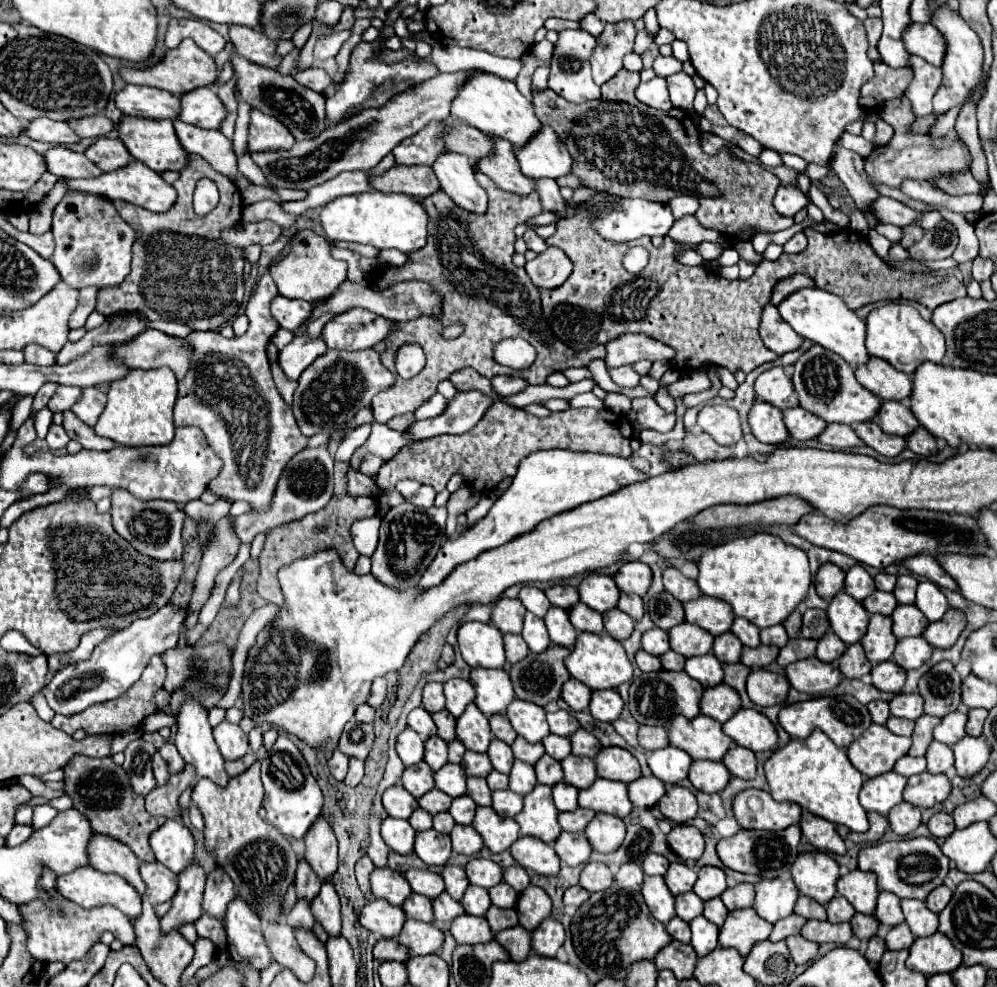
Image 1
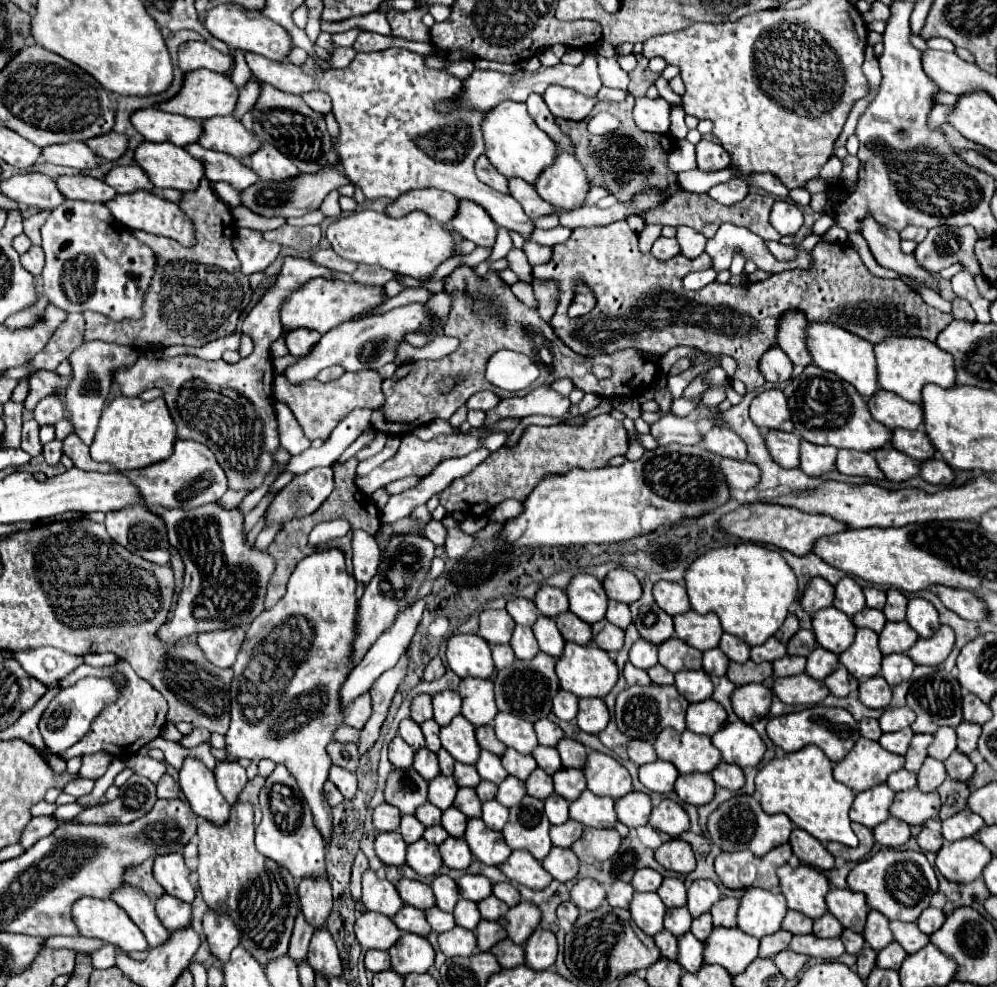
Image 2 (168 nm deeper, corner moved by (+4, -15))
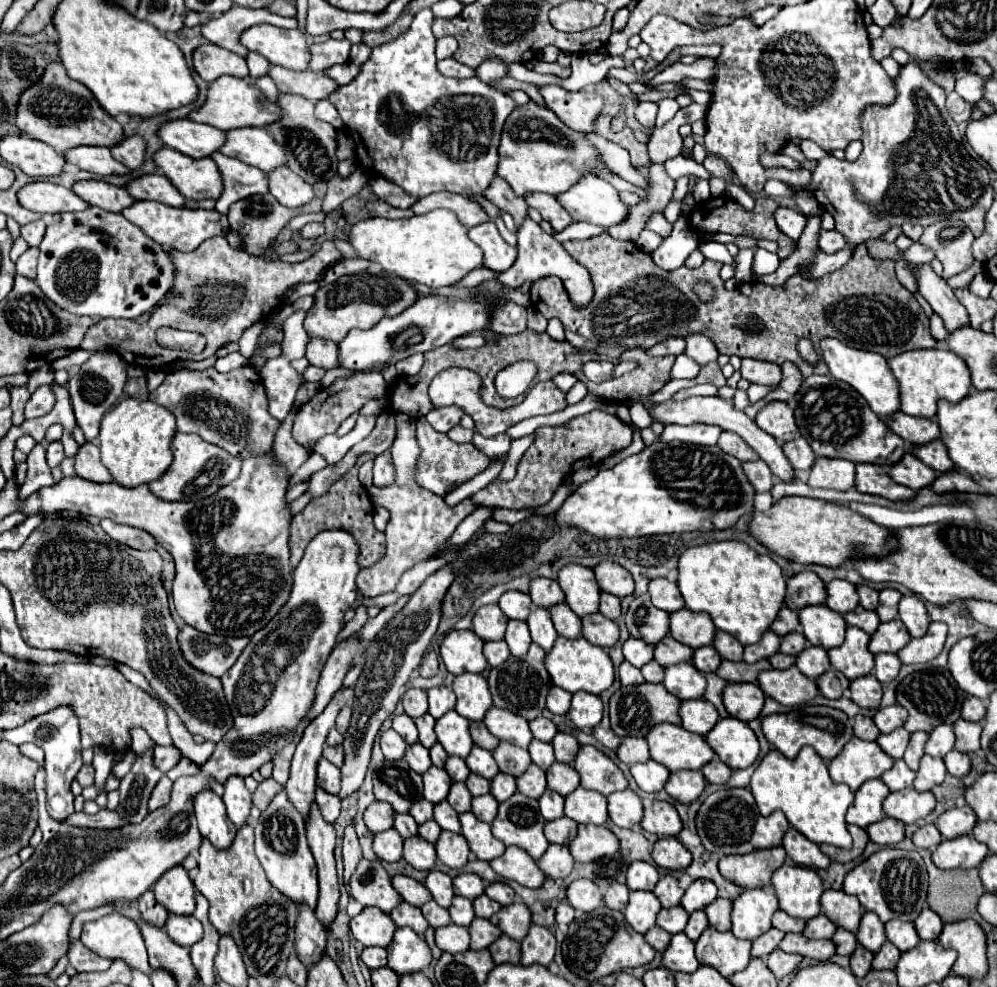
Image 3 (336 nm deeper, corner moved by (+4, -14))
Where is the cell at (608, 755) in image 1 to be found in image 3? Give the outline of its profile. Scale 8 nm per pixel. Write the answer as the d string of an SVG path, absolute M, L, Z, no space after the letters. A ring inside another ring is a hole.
M581 746L573 764L581 776L581 786L587 790L609 796L627 788L627 780L617 764L595 746Z

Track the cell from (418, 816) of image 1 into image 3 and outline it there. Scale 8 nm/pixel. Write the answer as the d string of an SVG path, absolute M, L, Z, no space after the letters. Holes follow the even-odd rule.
M395 814L395 822L393 822L393 828L403 836L403 838L409 838L409 836L415 836L417 834L417 822L409 816L409 814Z

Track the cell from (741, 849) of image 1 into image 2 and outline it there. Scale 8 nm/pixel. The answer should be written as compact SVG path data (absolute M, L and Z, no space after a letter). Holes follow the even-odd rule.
M779 845L767 855L757 857L751 851L737 853L719 853L715 859L715 871L721 883L729 889L777 889L779 877L777 867L785 865L791 857L791 845Z

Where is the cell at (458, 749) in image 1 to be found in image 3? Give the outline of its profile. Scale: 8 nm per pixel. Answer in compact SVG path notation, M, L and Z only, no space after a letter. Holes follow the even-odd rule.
M437 742L429 752L431 752L431 762L433 762L433 766L443 768L443 766L445 766L445 760L447 760L447 752L445 752L445 748Z

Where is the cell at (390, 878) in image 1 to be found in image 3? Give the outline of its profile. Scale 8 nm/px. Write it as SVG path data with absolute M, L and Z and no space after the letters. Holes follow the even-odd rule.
M377 860L359 862L355 874L349 880L349 896L363 906L377 906L387 914L401 902L401 896L391 886L391 878Z

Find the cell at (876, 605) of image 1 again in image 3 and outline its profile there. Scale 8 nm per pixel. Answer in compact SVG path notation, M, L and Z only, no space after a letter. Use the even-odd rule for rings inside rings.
M857 606L857 608L851 610L851 612L847 612L843 618L845 618L845 622L847 622L849 626L857 626L857 628L865 630L867 634L873 634L873 632L877 630L877 626L879 626L877 614L871 612L871 610L865 610L865 608L861 608L861 606Z

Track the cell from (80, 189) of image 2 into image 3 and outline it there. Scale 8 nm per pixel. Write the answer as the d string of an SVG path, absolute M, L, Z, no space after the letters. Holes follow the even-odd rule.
M101 180L77 182L73 186L73 192L79 198L83 198L89 206L97 206L103 210L107 208L109 212L121 212L135 202L135 198L131 198L131 194L127 194L125 188L119 188Z

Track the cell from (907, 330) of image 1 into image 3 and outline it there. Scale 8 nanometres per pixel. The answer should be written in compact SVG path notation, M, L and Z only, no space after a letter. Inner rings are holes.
M911 350L903 352L889 360L889 368L893 370L895 378L901 386L901 406L903 412L915 418L933 418L937 414L937 402L961 402L971 392L971 372L967 370L967 364L957 354L951 354L949 350Z

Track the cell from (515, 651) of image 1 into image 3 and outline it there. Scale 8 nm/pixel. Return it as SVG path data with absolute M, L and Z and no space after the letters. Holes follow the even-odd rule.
M499 640L499 642L485 642L483 646L483 654L487 658L487 662L495 668L499 664L503 664L511 654L509 654L509 648L507 648L507 642Z

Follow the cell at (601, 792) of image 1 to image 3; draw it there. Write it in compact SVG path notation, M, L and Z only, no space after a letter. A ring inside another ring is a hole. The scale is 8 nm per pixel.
M577 788L569 796L565 796L565 816L579 824L605 824L607 800L599 792Z

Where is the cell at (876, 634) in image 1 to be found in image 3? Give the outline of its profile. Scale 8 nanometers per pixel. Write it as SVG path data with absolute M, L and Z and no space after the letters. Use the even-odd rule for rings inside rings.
M849 626L845 642L837 648L827 650L831 666L839 672L843 672L849 680L871 674L873 672L873 654L867 648L869 634Z

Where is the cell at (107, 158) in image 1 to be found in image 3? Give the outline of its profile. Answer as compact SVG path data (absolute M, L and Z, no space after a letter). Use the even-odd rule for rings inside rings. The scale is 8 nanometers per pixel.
M149 174L141 176L139 180L133 180L127 186L127 192L135 200L159 200L173 208L183 208L185 198L177 192L177 188L171 184L171 180L163 174Z

